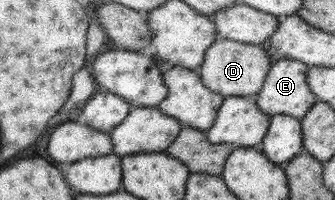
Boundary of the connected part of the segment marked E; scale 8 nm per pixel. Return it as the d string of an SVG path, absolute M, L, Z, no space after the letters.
M293 59L272 62L263 86L255 95L255 104L263 112L287 114L301 120L317 100L306 82L308 66Z

